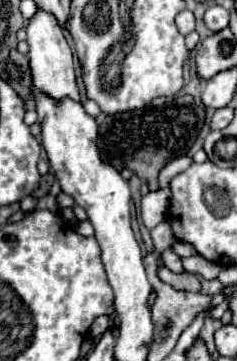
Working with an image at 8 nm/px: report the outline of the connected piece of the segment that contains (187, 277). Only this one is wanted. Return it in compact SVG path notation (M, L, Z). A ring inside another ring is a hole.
M165 266L159 268L159 278L173 286L175 290L187 290L187 292L201 292L201 282L193 274L173 274Z

